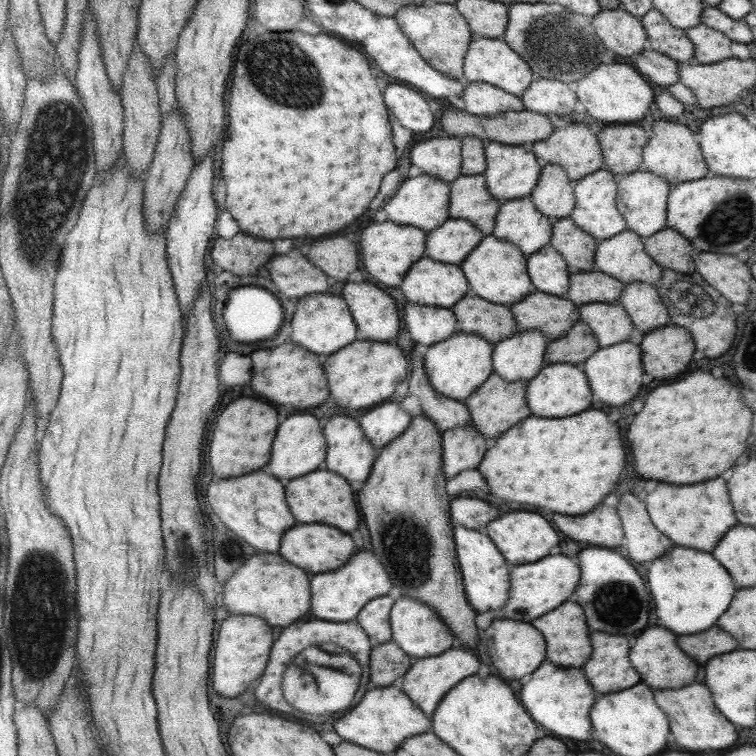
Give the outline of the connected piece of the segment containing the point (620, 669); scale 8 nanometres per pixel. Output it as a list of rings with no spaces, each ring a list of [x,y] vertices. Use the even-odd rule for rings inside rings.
[[[591,632],[591,656],[583,666],[583,674],[593,690],[607,694],[631,688],[639,682],[639,674],[631,668],[627,654],[629,642],[625,636]]]

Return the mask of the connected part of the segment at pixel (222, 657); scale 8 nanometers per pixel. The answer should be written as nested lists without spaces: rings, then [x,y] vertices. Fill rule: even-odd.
[[[227,616],[217,632],[211,662],[211,688],[227,698],[241,694],[249,682],[263,674],[271,650],[271,628],[257,616]]]

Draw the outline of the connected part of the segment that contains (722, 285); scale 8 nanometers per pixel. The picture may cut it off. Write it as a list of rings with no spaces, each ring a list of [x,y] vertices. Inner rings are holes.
[[[699,252],[691,256],[695,270],[701,278],[721,292],[733,304],[745,304],[749,298],[749,268],[729,254],[711,254]]]

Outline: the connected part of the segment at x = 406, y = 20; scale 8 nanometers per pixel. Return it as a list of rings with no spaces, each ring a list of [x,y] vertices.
[[[424,3],[421,5],[407,4],[401,6],[392,16],[401,28],[401,32],[411,41],[411,45],[421,58],[436,72],[447,77],[463,79],[463,57],[471,42],[471,31],[467,21],[455,8],[455,4]]]

